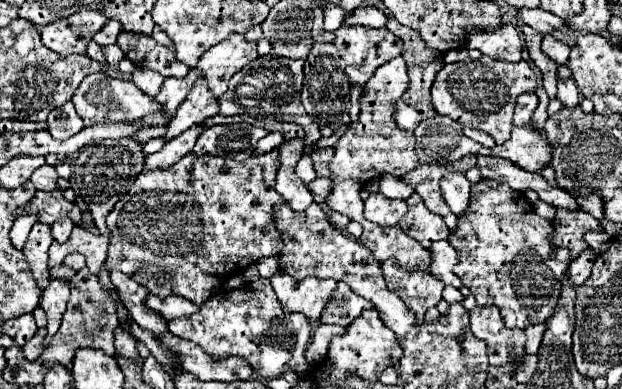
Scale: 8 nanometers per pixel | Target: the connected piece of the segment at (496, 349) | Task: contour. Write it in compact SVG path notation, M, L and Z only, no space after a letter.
M477 305L469 311L469 317L471 317L471 331L487 343L491 365L499 365L499 367L505 365L511 359L513 349L517 361L525 355L523 329L507 329L495 305L485 305L485 307Z

